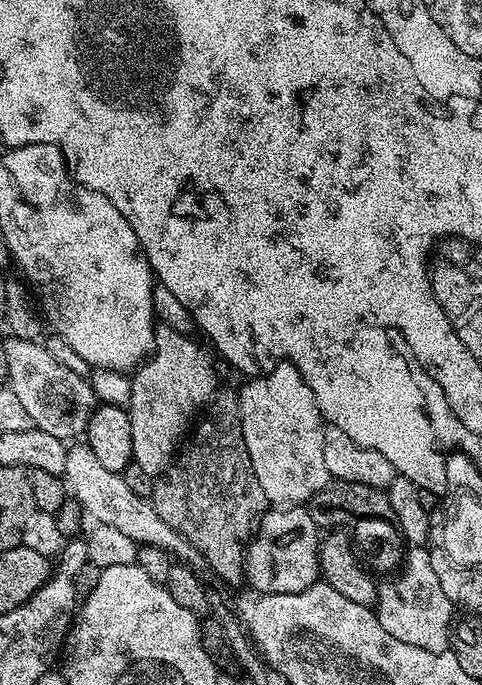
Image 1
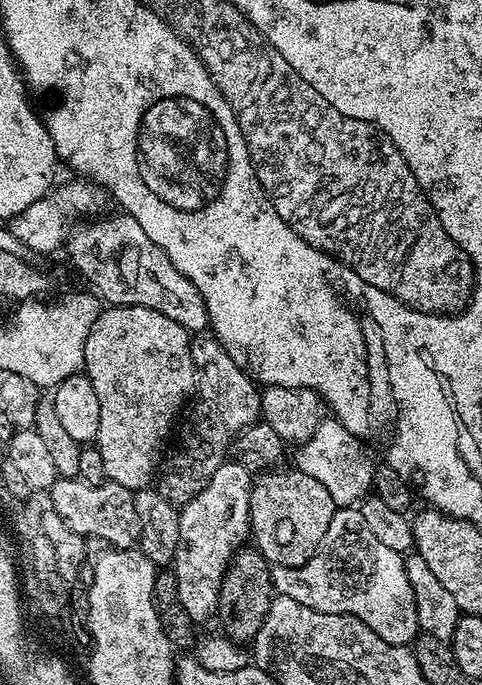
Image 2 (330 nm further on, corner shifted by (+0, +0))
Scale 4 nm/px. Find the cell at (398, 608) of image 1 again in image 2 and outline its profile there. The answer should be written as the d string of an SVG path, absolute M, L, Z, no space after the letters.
M337 507L334 518L330 518L330 526L326 530L326 534L322 537L322 542L318 546L318 550L310 558L310 562L306 562L300 568L272 568L272 587L276 596L285 596L286 598L294 598L294 602L302 602L302 606L310 606L310 610L318 610L322 614L342 614L343 616L353 616L362 622L366 622L366 626L370 626L370 630L374 630L374 634L378 634L378 638L382 638L382 642L390 642L400 647L411 645L420 634L420 623L417 620L417 604L416 592L410 585L409 575L406 574L404 556L392 549L391 544L385 540L378 539L374 533L369 530L362 522L352 524L352 516L354 520L354 512L351 507Z

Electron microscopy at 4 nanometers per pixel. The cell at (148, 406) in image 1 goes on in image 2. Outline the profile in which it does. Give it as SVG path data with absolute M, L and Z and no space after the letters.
M121 304L105 307L94 326L90 326L83 371L98 394L98 407L102 413L94 444L102 454L102 466L106 466L108 480L118 486L126 486L133 494L140 488L149 487L157 479L174 425L182 409L193 399L196 367L192 341L193 337L185 328L178 326L174 318L166 318L166 314L158 314L158 310L150 310L146 306Z

